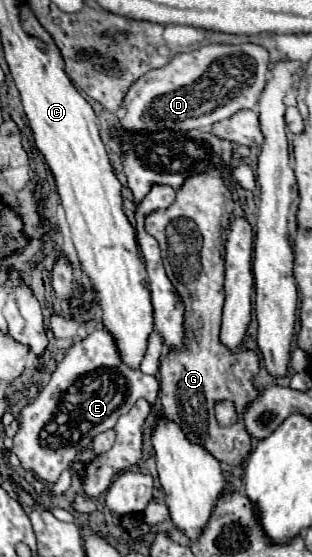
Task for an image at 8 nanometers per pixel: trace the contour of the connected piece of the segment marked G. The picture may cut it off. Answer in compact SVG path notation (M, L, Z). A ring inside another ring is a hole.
M214 170L208 174L190 176L184 186L176 192L176 202L166 210L156 210L146 218L146 230L160 242L162 260L166 274L170 282L176 286L176 290L182 296L182 302L186 306L186 348L184 352L170 352L160 362L160 402L164 408L164 416L168 420L174 420L182 432L186 432L188 440L194 440L194 444L202 444L216 460L236 468L244 462L248 452L252 450L252 436L246 432L246 428L224 428L216 422L214 416L214 404L220 400L230 400L236 404L238 416L242 414L242 408L258 396L258 390L252 384L252 376L260 368L260 358L250 352L242 350L238 354L232 354L222 342L220 342L220 320L222 320L222 304L224 304L224 246L226 246L226 230L230 224L232 214L232 196L230 190L224 186L222 170Z

